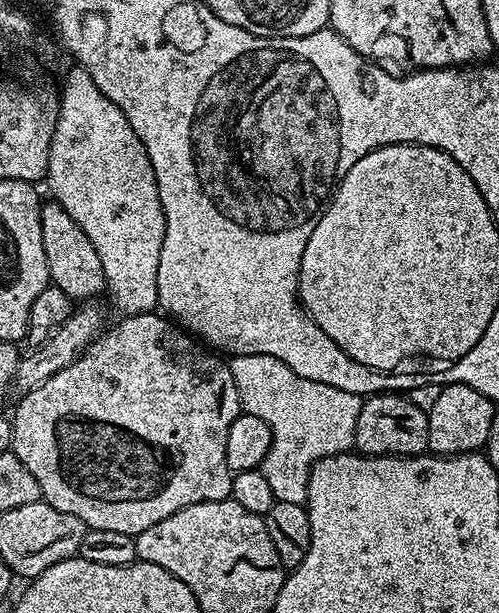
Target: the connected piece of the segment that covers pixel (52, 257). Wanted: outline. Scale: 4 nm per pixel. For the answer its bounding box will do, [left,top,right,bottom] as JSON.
[40,201,106,301]

